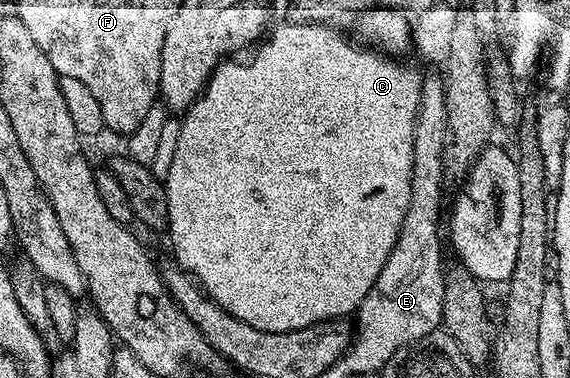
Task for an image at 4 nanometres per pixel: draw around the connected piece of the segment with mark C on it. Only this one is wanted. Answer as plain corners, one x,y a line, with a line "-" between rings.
329,22
319,24
282,24
274,23
268,29
267,35
252,49
253,57
250,60
237,60
241,58
229,58
217,65
215,71
209,75
209,81
205,84
205,91
198,96
196,102
191,105
184,113
181,120
181,133
179,134
179,146
175,146
175,158
171,162
169,177
163,182
165,193
167,194
167,206
169,207
169,227
167,237
173,243
173,256
178,265
184,268
186,272
193,275
193,279
205,289
206,294
210,296
215,303
223,306
235,318
247,322
247,326
255,326
255,330
264,332
290,332
296,328
306,328
312,324
317,324
321,320
336,320
345,318
356,313
360,308
363,298
371,290
371,286
379,278
387,258
397,241
399,230
403,226
403,218
407,206
411,202
411,166
413,165
413,147
415,146
415,122
417,121
417,111
421,101
421,82
422,73
417,73
409,64
401,64
400,59
384,55
368,46
358,46
352,39
348,40
343,33

